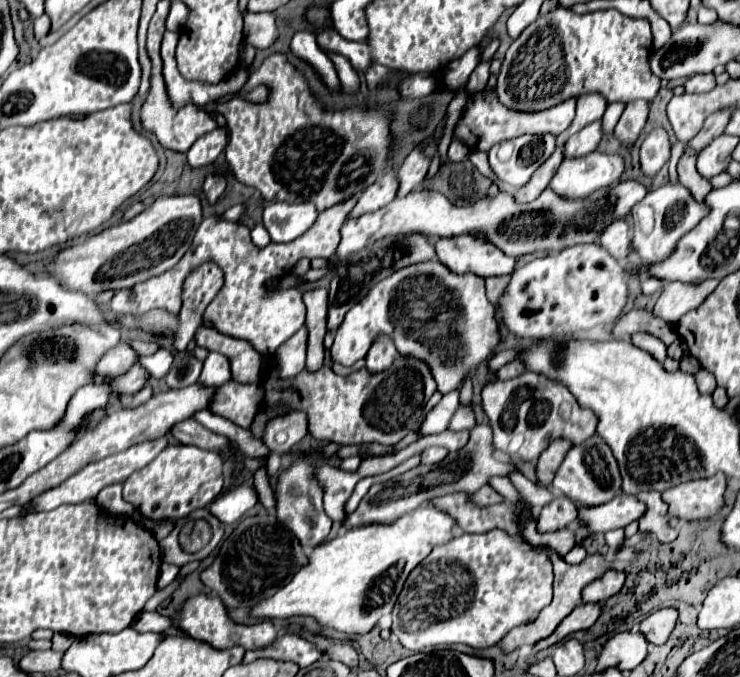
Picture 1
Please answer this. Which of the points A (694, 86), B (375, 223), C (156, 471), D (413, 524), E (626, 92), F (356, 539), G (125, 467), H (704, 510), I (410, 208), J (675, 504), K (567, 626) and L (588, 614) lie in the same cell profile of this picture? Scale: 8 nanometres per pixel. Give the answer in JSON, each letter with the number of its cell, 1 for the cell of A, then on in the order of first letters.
{"A":1,"B":2,"C":3,"D":4,"E":5,"F":4,"G":6,"H":7,"I":2,"J":7,"K":8,"L":8}

